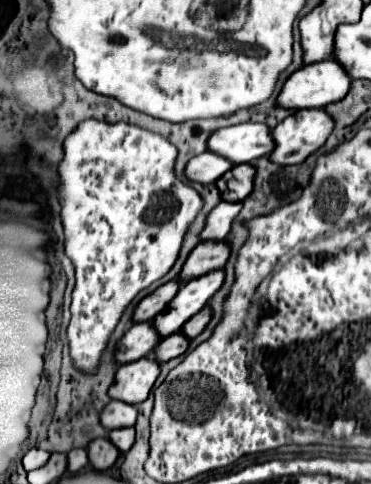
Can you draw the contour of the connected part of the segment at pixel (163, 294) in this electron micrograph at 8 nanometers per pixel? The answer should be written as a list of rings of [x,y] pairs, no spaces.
[[[171,280],[163,286],[159,286],[155,292],[151,292],[149,296],[145,296],[137,308],[135,308],[135,316],[133,322],[145,322],[145,320],[153,320],[167,304],[169,298],[177,296],[177,288],[181,288],[181,280]]]

